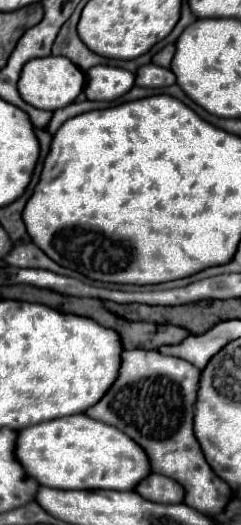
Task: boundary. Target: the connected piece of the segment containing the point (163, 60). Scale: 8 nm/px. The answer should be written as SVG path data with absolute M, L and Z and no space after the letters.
M165 45L159 53L153 55L151 61L157 63L157 65L161 65L161 67L169 67L169 63L173 59L173 53L175 53L175 45Z

